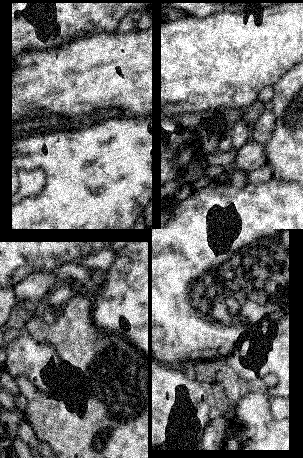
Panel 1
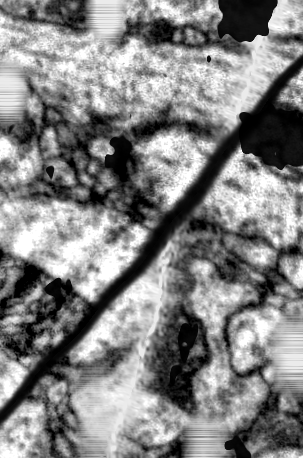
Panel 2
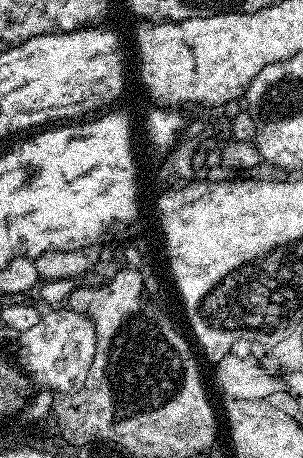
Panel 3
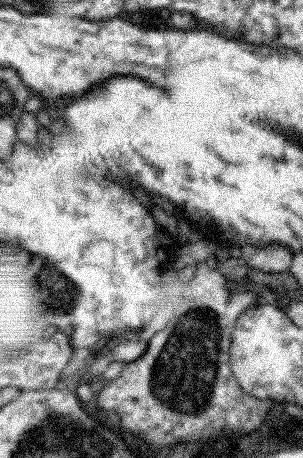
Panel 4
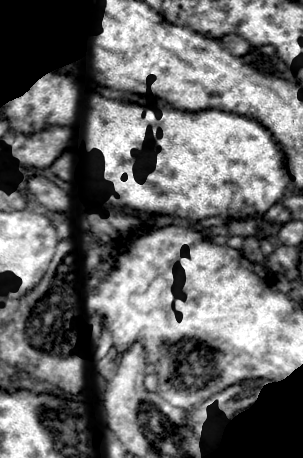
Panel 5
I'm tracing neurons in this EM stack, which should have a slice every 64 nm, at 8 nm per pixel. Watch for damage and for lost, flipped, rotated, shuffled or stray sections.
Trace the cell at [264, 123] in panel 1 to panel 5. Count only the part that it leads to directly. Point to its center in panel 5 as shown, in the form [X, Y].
[291, 233]

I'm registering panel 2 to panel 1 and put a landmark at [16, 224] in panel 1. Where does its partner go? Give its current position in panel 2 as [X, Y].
[287, 199]

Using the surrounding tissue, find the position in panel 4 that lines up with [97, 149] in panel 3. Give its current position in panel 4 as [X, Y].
[240, 150]

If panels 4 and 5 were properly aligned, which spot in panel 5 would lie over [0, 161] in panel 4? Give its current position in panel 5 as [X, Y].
[291, 270]

